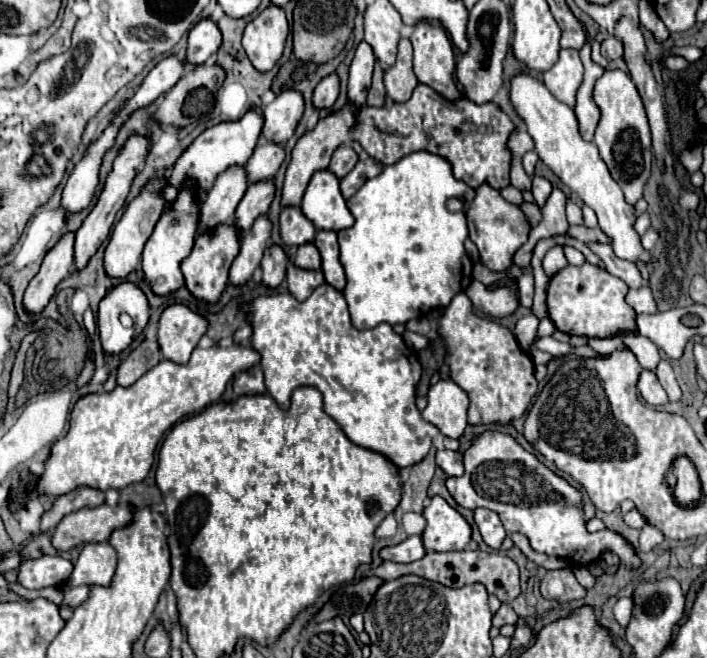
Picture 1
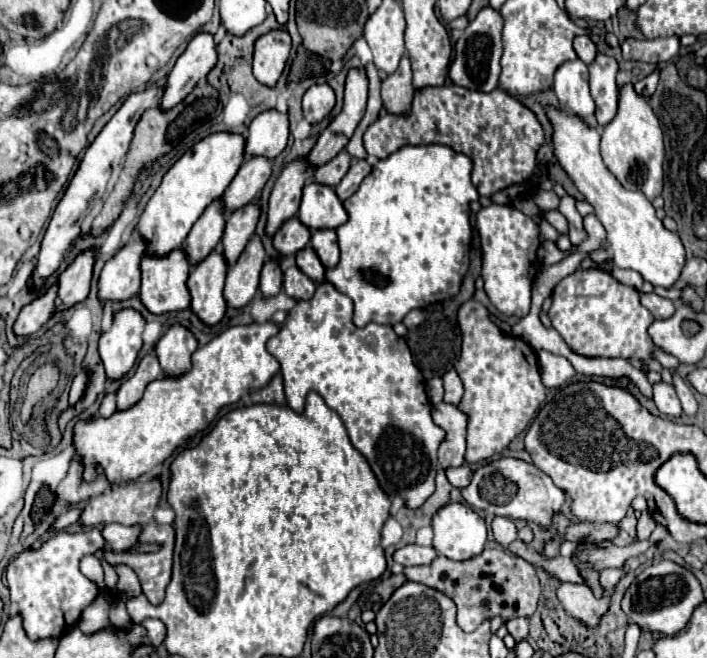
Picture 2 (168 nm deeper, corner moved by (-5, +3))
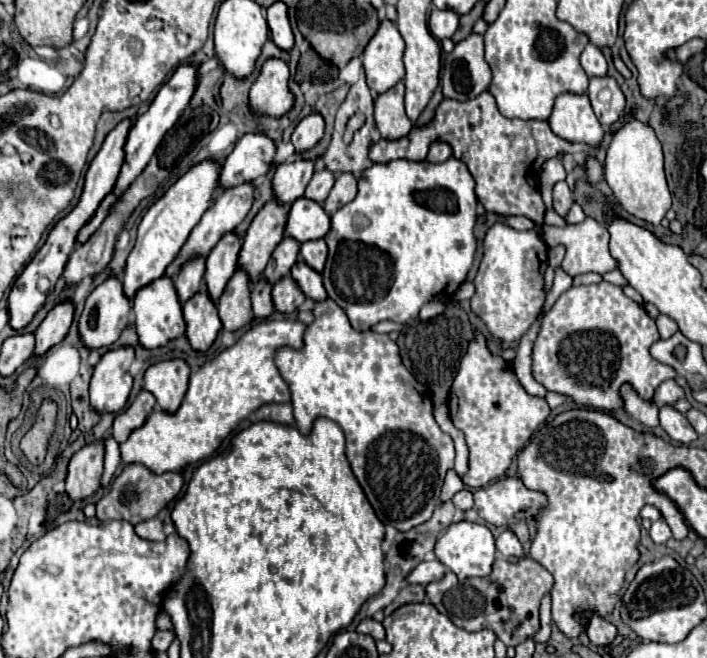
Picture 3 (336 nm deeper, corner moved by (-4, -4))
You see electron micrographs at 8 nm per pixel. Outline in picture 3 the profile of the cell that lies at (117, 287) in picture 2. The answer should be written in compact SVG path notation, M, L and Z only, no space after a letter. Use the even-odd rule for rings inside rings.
M118 278L102 282L86 300L78 320L78 334L88 350L98 350L114 344L126 328L130 300L122 292Z

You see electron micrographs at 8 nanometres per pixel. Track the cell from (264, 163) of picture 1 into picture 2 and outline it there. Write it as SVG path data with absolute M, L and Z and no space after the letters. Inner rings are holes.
M245 157L235 179L223 193L223 205L227 215L239 207L253 203L261 195L261 189L265 187L271 173L273 165L271 161L267 161L267 157Z

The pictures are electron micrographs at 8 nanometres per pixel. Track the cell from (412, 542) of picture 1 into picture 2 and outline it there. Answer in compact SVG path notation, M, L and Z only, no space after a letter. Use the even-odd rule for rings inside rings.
M417 543L405 545L405 547L397 549L395 555L393 555L393 559L399 565L403 565L403 567L409 567L409 565L427 565L435 557L437 557L437 553L435 553L433 547L423 547L423 545L417 545Z

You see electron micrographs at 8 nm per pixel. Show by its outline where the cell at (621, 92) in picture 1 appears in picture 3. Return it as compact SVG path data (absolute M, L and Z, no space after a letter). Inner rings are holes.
M634 120L614 134L608 146L604 174L614 198L630 216L658 226L666 212L672 208L672 196L664 176L662 146L648 124Z

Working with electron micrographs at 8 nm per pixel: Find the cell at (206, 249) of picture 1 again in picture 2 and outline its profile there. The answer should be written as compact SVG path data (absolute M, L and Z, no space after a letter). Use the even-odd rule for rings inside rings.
M215 249L189 273L187 287L191 291L191 309L207 325L219 323L225 315L227 301L223 295L223 287L227 269L227 259L219 249Z

